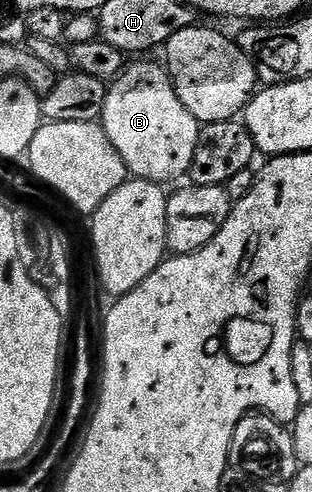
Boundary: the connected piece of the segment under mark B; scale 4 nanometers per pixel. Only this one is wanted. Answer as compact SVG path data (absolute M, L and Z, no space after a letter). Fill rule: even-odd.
M130 63L125 71L108 85L107 102L103 106L103 114L99 121L104 128L107 138L111 138L111 146L119 150L126 169L136 179L166 182L184 177L189 171L191 162L197 153L197 143L201 137L202 125L179 102L179 94L175 94L173 82L168 71L157 64Z

